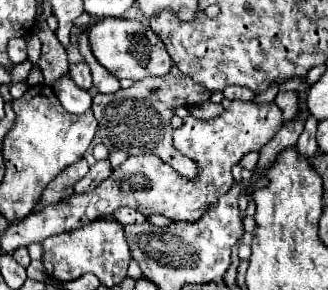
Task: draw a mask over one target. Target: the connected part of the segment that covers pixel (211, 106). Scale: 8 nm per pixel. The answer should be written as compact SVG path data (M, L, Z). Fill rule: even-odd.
M214 102L196 104L196 106L190 106L188 110L190 110L190 114L192 114L194 118L202 118L202 120L210 120L210 118L214 118L214 116L218 116L218 114L224 112L222 104L214 104Z

